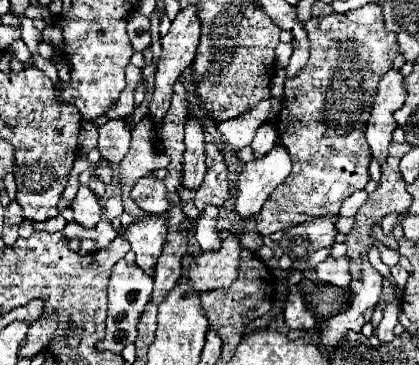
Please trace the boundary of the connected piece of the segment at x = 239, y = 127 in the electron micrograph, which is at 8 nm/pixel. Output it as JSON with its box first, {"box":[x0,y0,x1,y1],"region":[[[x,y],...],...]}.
{"box":[220,100,270,150],"region":[[[264,100],[262,104],[258,102],[254,110],[250,110],[246,116],[240,116],[240,118],[232,118],[228,122],[220,122],[220,142],[222,144],[228,144],[230,150],[240,150],[240,148],[246,148],[250,146],[258,126],[262,126],[266,122],[266,118],[270,116],[270,106],[268,106],[270,100]]]}

